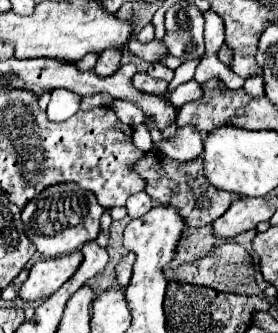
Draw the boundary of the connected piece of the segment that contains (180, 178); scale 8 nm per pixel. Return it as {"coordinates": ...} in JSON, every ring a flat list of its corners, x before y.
{"coordinates":[[154,152,154,154,146,154,138,160,136,172,146,180,146,192,152,200,156,200,160,204,176,204,176,208,180,208,180,216,184,216,186,224,194,226,194,228,212,224,228,210,228,204,232,204,234,200,240,198,236,194,228,194,228,192,212,186,206,180,206,176,202,172,202,158,196,162,192,160,192,164,180,164,176,160,168,160,168,156,164,156,162,152]]}

